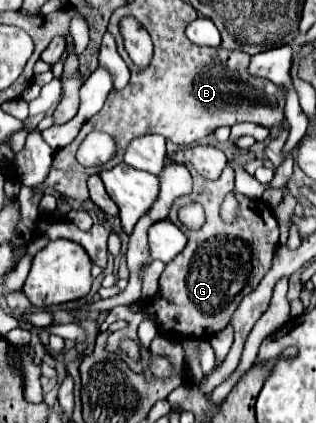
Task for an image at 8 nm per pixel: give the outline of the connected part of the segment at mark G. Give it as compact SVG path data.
M190 164L188 170L194 180L194 190L192 194L182 198L202 202L202 206L206 208L206 224L198 232L186 230L186 248L178 256L174 256L172 262L166 264L160 276L158 294L146 300L144 308L140 304L140 310L136 312L132 312L128 306L116 306L110 310L102 326L110 326L114 320L126 320L128 332L122 332L122 336L130 336L136 340L138 324L142 320L152 320L156 324L160 316L164 316L164 320L168 320L168 316L180 316L180 340L206 340L208 336L214 336L224 326L228 326L228 320L238 302L254 290L254 286L264 278L270 268L278 244L278 222L272 216L272 210L260 200L252 200L250 208L250 198L236 192L234 196L238 200L238 216L236 222L228 226L220 218L220 206L226 194L234 192L234 170L226 166L218 180L206 180L196 170L192 170Z

